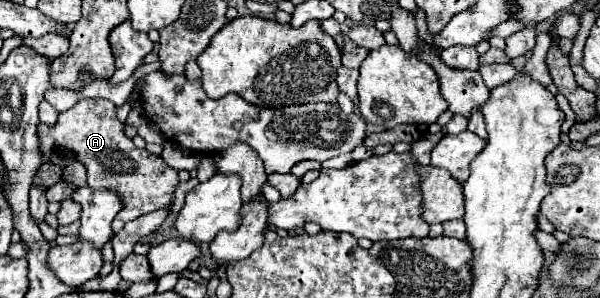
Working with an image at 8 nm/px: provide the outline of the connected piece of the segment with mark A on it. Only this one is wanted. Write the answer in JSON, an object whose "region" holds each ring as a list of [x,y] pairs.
{"region":[[[82,99],[66,113],[60,113],[58,123],[54,127],[40,123],[38,133],[40,133],[42,153],[46,161],[50,161],[50,155],[54,153],[56,147],[66,145],[74,151],[76,159],[86,165],[90,187],[94,189],[110,187],[122,195],[124,209],[112,221],[114,233],[118,233],[128,221],[140,215],[172,207],[174,191],[180,183],[178,171],[172,167],[166,167],[166,163],[162,163],[162,157],[152,155],[146,149],[138,149],[132,143],[132,139],[124,135],[124,123],[118,121],[116,105],[112,101]]]}

